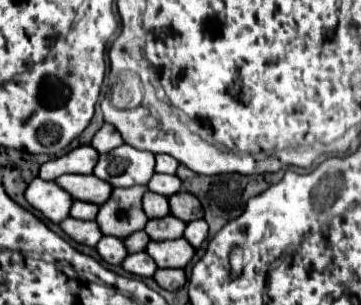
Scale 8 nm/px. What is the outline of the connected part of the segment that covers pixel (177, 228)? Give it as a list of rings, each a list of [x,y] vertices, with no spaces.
[[[167,214],[159,220],[149,220],[145,226],[145,232],[151,240],[175,240],[181,238],[185,230],[185,222],[179,222],[175,216]]]

